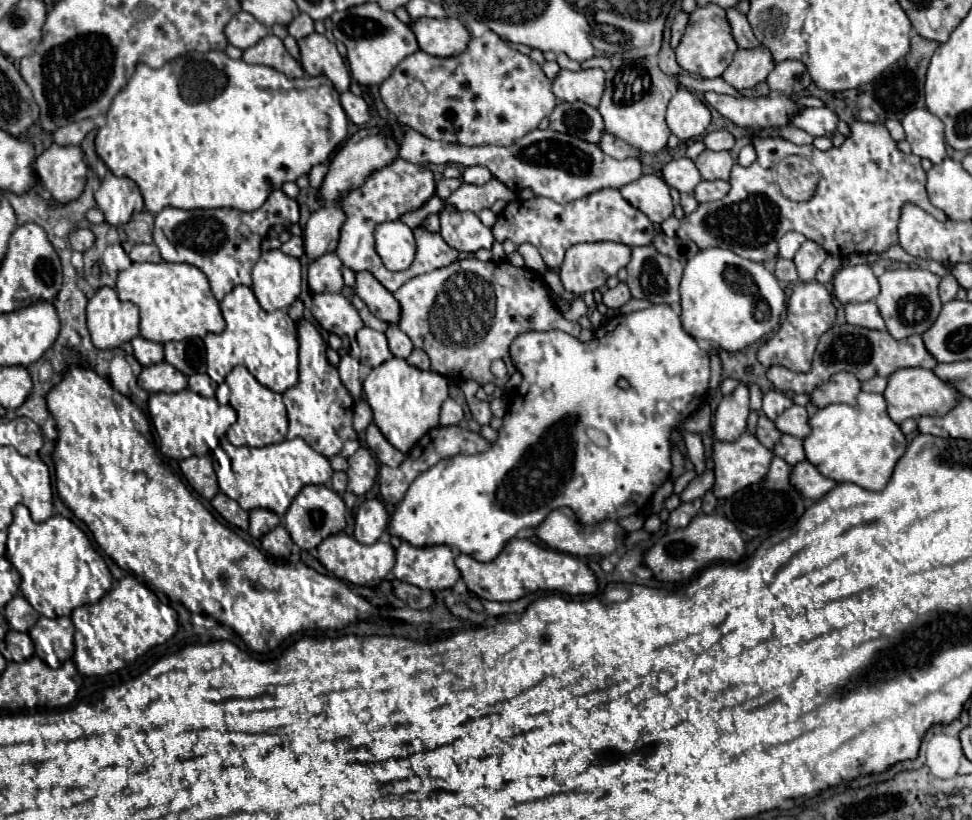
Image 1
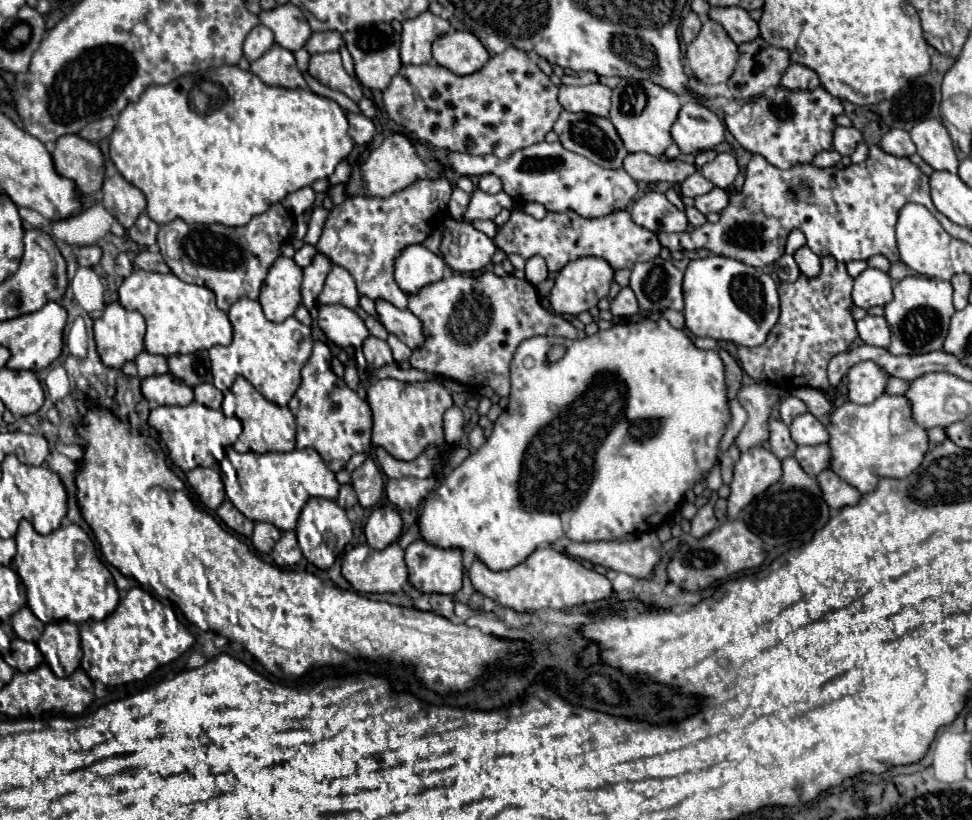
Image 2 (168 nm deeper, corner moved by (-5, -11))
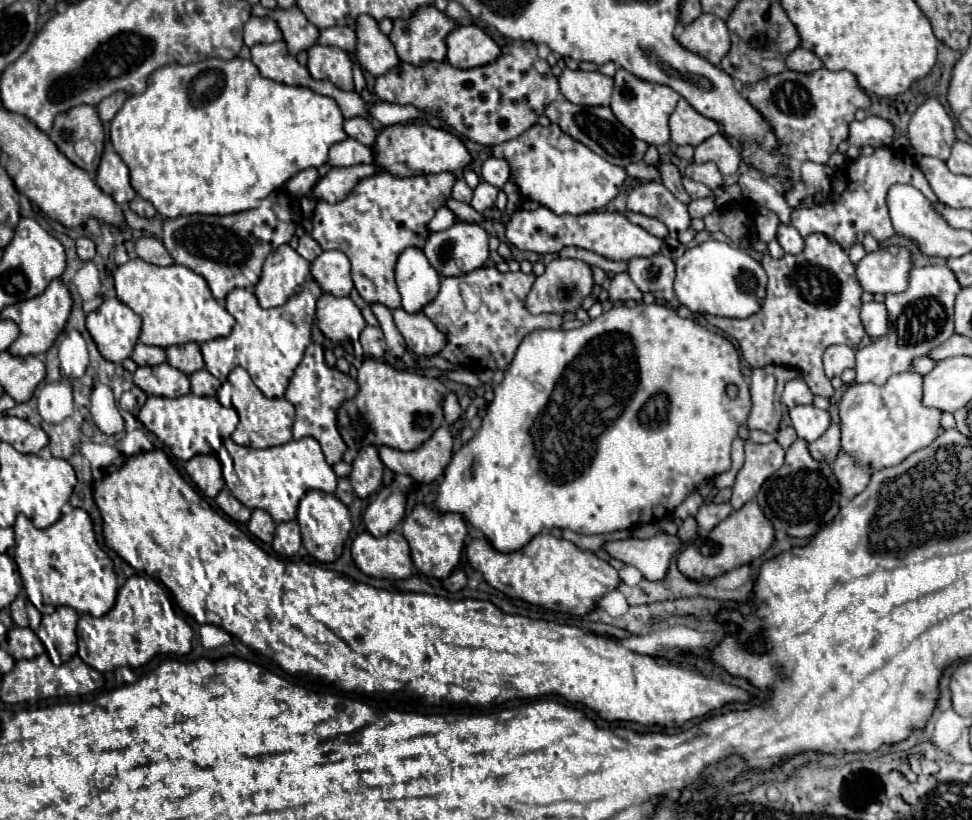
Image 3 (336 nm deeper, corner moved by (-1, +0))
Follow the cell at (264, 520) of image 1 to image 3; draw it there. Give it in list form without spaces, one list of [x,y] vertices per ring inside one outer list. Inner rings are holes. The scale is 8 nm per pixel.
[[[254,509],[252,511],[252,519],[248,521],[248,531],[258,537],[262,543],[272,543],[272,537],[274,537],[274,531],[276,531],[276,523],[274,519],[262,511],[262,509]]]

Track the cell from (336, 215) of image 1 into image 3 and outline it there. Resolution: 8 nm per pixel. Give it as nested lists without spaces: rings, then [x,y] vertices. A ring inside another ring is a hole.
[[[308,277],[302,285],[302,292],[292,295],[284,305],[274,309],[262,309],[258,299],[248,289],[232,289],[226,295],[226,309],[236,319],[236,325],[228,337],[202,343],[202,355],[206,369],[224,381],[234,367],[242,367],[250,373],[254,385],[266,397],[284,397],[284,391],[298,367],[306,345],[311,343],[311,331],[316,313],[316,301],[322,295],[318,283]]]

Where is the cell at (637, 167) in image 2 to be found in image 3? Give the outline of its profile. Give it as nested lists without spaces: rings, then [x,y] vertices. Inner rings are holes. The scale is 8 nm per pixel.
[[[656,161],[654,167],[662,173],[662,183],[670,189],[670,193],[674,193],[674,197],[678,197],[682,203],[688,203],[690,197],[684,191],[680,169],[674,163],[668,163],[668,161]]]

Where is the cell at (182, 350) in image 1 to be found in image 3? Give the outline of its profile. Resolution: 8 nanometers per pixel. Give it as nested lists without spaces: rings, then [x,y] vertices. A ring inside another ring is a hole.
[[[184,343],[184,345],[172,345],[166,349],[168,363],[176,369],[180,369],[186,375],[192,375],[194,371],[204,369],[204,359],[198,343]]]

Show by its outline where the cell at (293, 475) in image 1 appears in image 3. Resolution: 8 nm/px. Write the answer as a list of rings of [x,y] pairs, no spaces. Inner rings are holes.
[[[304,437],[298,441],[290,441],[278,447],[254,449],[246,445],[236,445],[234,441],[226,441],[217,451],[217,457],[222,465],[222,476],[226,487],[246,505],[248,509],[264,509],[268,511],[276,523],[292,521],[296,517],[298,501],[310,489],[320,489],[326,493],[334,493],[336,489],[336,473],[326,463],[324,453],[314,437]],[[228,449],[228,451],[226,450]],[[230,453],[230,454],[229,454]],[[234,459],[234,461],[232,461]],[[240,479],[240,491],[238,491]]]

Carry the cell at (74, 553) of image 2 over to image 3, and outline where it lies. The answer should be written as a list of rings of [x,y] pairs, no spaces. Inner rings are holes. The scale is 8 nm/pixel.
[[[72,509],[46,529],[34,527],[34,523],[20,513],[12,529],[16,535],[14,561],[30,603],[42,615],[52,613],[60,605],[68,605],[78,613],[102,617],[114,607],[118,593],[114,565],[96,543],[92,521],[86,511]]]

